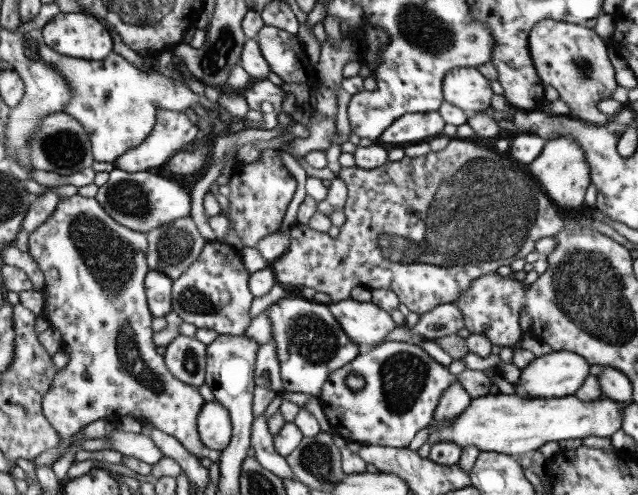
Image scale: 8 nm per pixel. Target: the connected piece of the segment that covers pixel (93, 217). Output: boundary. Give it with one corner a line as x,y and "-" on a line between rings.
74,195
60,200
51,215
28,236
26,252
44,276
44,309
41,316
61,333
62,349
69,356
67,364
55,372
49,390
45,390
41,398
41,412
59,434
59,443
53,450
45,450
37,455
32,461
34,468
51,466
55,456
69,448
71,436
75,432
93,420
113,414
119,417
131,415
149,422
151,427
178,440
195,458
218,463
220,452
206,448
196,429
195,420
204,402
197,387
175,378
164,365
162,356
155,351
152,315
148,312
143,286
145,273
149,270
146,265
146,234
128,230
115,222
94,198

